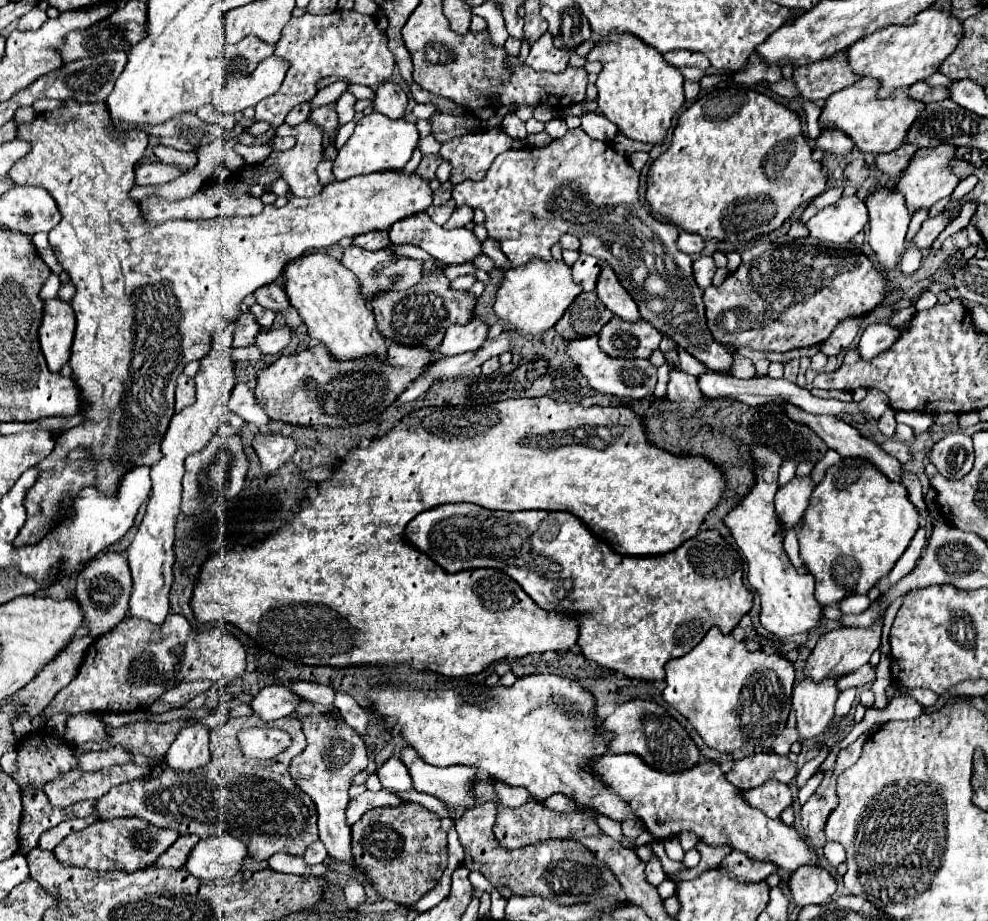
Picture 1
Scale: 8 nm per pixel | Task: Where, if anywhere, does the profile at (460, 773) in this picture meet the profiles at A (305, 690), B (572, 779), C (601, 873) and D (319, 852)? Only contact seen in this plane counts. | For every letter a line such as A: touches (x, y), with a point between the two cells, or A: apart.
A: apart
B: touches (439, 765)
C: touches (468, 808)
D: apart

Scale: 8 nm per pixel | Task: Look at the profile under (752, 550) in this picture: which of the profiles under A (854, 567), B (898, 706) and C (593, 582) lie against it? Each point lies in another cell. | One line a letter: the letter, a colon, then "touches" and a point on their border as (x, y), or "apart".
A: touches (814, 587)
B: apart
C: touches (741, 553)

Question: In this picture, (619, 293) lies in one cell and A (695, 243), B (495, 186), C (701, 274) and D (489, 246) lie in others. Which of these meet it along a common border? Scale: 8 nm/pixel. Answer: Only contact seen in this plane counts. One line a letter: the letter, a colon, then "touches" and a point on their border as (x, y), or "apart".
A: apart
B: touches (625, 289)
C: apart
D: apart

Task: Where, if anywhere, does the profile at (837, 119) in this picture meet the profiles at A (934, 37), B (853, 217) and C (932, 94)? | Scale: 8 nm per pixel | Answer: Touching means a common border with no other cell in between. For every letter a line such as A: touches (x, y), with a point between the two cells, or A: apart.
A: touches (879, 87)
B: apart
C: touches (914, 98)

